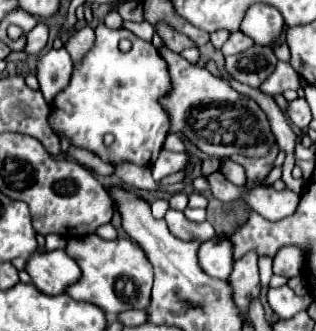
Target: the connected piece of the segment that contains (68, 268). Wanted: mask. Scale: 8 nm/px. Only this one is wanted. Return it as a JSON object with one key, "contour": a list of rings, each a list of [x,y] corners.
{"contour":[[[61,249],[35,251],[29,255],[25,271],[31,275],[33,285],[47,295],[63,293],[63,289],[75,283],[81,275],[79,265]]]}

